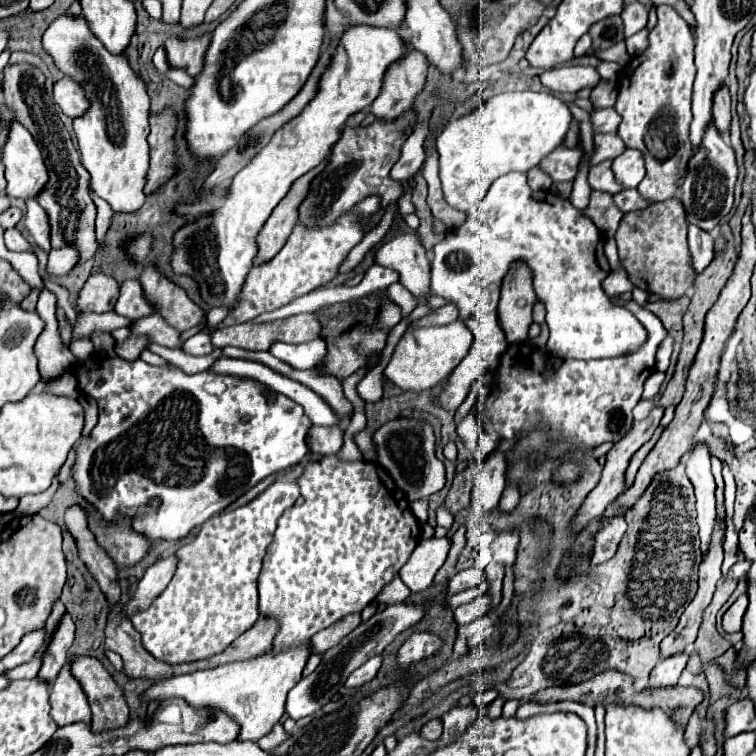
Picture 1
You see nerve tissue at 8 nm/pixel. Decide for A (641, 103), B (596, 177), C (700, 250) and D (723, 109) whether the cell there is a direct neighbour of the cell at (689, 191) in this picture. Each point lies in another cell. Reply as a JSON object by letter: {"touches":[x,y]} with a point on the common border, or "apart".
{"A":{"touches":[683,175]},"B":"apart","C":{"touches":[701,228]},"D":{"touches":[716,128]}}

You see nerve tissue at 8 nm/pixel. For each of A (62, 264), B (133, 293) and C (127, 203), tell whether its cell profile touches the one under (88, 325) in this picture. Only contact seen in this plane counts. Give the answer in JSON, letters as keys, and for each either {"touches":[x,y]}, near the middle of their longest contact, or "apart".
{"A":"apart","B":{"touches":[122,316]},"C":"apart"}

